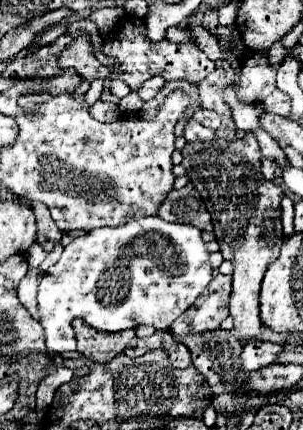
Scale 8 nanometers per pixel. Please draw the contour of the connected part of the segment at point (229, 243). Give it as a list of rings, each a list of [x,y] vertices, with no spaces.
[[[247,133],[243,139],[227,141],[221,137],[215,137],[211,141],[195,141],[187,143],[183,147],[183,167],[187,169],[189,181],[193,187],[201,193],[201,199],[211,213],[211,221],[215,227],[217,243],[221,245],[221,253],[227,261],[235,265],[233,273],[233,291],[229,301],[229,315],[235,319],[235,325],[245,325],[245,329],[239,329],[245,337],[255,337],[263,331],[261,319],[259,319],[259,289],[263,275],[267,267],[279,257],[279,249],[283,245],[283,229],[281,229],[281,199],[285,197],[285,191],[263,179],[261,175],[261,155],[259,155],[259,143],[255,133]]]

